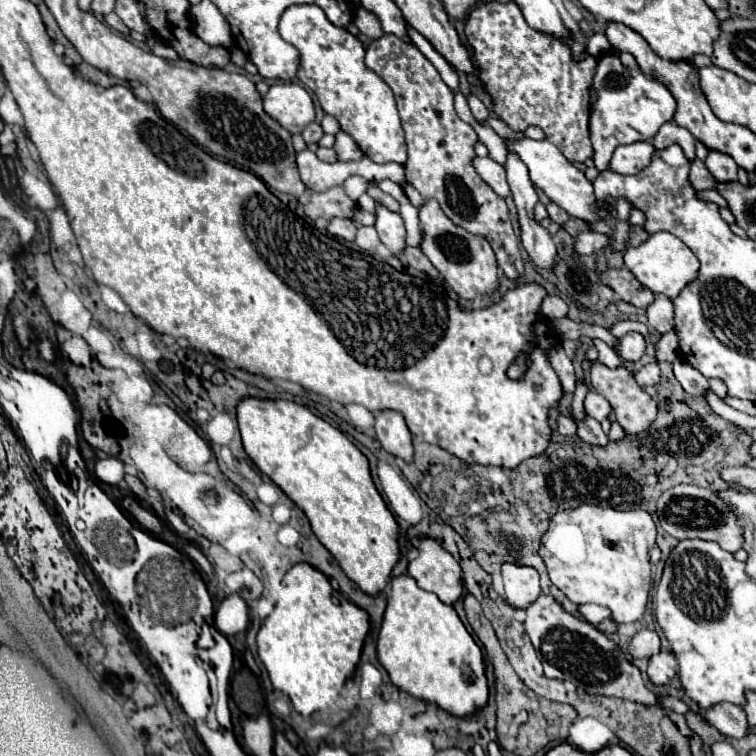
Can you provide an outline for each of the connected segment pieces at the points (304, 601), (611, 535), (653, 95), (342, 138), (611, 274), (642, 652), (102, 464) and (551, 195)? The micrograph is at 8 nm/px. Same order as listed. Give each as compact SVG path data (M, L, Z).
M298 563L284 575L274 611L258 631L258 657L272 685L290 697L300 715L308 717L336 701L344 681L358 665L368 629L370 623L364 609L342 599L318 569Z
M580 505L560 511L540 539L540 557L550 581L576 605L596 603L610 609L616 623L640 621L650 593L650 551L656 527L646 511L616 511L612 507Z
M608 53L598 61L592 81L598 99L590 117L590 139L594 147L594 165L598 171L606 171L610 157L618 145L652 139L660 125L672 121L676 101L672 93L656 79L646 77L640 69L628 69L620 63L616 53Z
M344 131L336 133L336 143L334 143L332 149L334 149L336 157L338 157L336 161L356 161L356 159L362 157L362 151L358 149L356 141Z
M608 267L606 271L598 271L598 277L604 285L608 285L622 301L636 305L638 309L648 307L654 301L650 289L638 283L638 279L628 269L614 269Z
M642 629L630 639L628 653L632 655L632 659L650 659L652 655L656 655L656 647L660 647L658 633L650 629Z
M108 457L108 459L102 459L96 463L96 477L102 481L102 483L108 483L108 485L118 485L124 477L124 463L114 459L114 457Z
M522 137L522 139L504 139L504 143L506 143L508 153L516 153L520 157L520 161L528 167L532 183L550 201L554 201L558 207L562 207L568 215L580 217L580 219L586 219L586 221L612 221L614 219L614 215L616 215L614 211L608 211L608 209L596 211L592 183L584 177L584 173L580 169L576 169L570 161L566 161L566 157L560 153L560 149L556 145L552 145L546 139L544 141L532 141L528 137Z

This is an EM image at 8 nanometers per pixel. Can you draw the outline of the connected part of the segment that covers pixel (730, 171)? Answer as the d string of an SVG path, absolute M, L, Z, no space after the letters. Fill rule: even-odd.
M710 151L708 159L706 159L706 167L708 167L708 171L712 173L712 177L718 183L736 181L738 167L736 167L736 163L734 163L734 159L730 155L724 155L724 153L718 153L718 151Z

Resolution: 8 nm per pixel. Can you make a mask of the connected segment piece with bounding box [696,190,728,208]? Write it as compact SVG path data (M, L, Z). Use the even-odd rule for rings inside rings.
M700 190L696 193L697 197L704 200L716 203L719 207L727 207L727 201L716 190Z

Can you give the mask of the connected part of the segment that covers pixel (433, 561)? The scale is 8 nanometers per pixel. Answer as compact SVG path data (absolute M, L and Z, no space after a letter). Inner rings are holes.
M430 537L418 539L418 557L408 563L412 575L424 591L436 593L446 605L452 605L462 595L462 569L456 559Z

